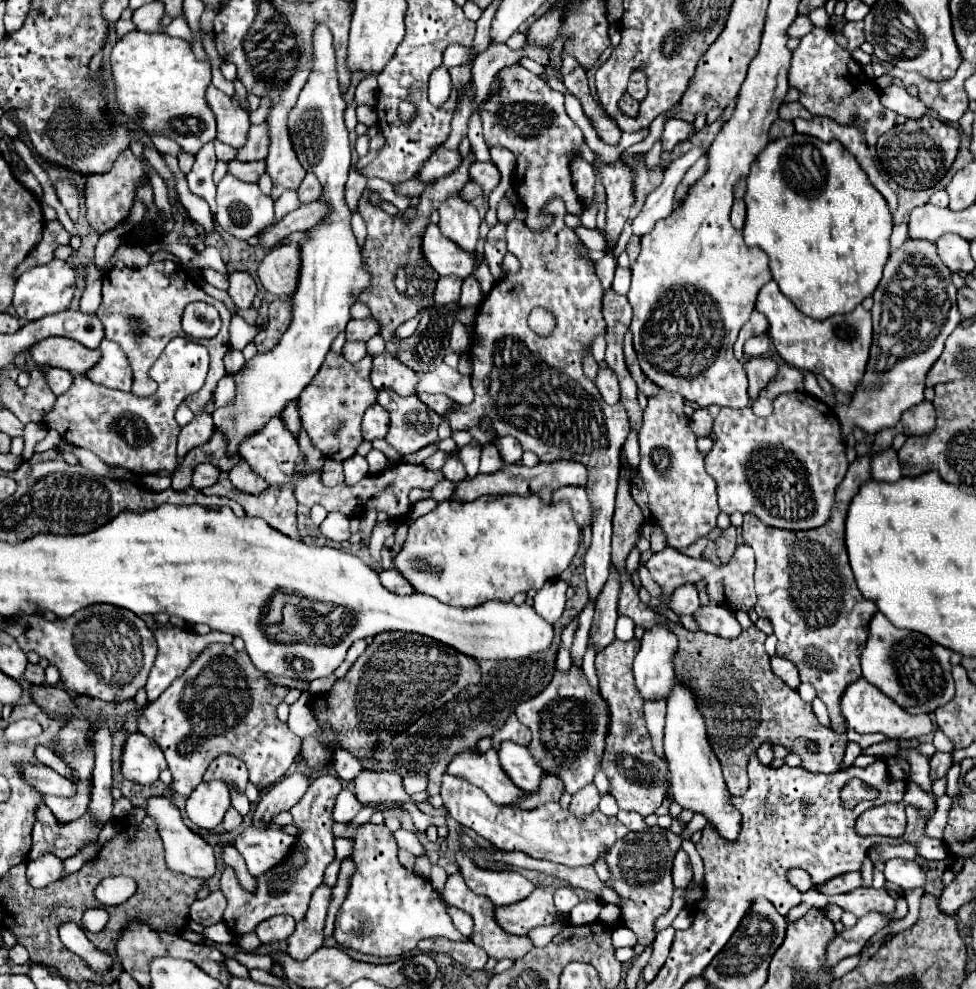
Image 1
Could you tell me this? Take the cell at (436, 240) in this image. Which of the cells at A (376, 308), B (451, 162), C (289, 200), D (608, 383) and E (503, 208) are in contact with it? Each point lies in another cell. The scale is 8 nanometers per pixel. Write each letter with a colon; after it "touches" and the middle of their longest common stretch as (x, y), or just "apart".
A: touches (424, 254)
B: apart
C: apart
D: apart
E: apart

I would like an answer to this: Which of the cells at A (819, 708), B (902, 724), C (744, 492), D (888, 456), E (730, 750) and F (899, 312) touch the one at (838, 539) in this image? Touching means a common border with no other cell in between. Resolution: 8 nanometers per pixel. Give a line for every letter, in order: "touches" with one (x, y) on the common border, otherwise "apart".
A: touches (826, 708)
B: touches (840, 704)
C: touches (802, 529)
D: touches (872, 458)
E: touches (836, 732)
F: touches (900, 417)

